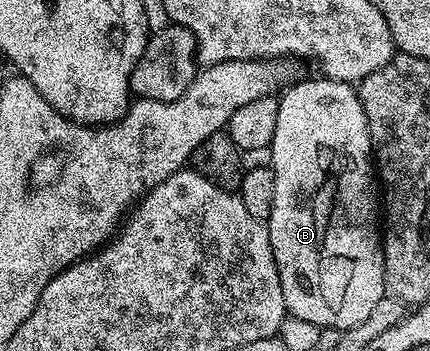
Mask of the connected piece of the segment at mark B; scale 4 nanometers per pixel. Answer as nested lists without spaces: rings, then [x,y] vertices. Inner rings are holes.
[[[317,78],[306,79],[303,83],[291,82],[281,92],[278,99],[276,137],[269,146],[272,170],[276,177],[276,197],[272,201],[272,213],[268,220],[268,226],[272,253],[276,257],[276,269],[280,273],[280,289],[284,289],[287,312],[301,321],[310,321],[320,328],[331,326],[343,332],[360,325],[368,317],[372,317],[372,309],[376,309],[376,305],[380,305],[383,295],[386,294],[384,253],[382,252],[380,230],[380,191],[376,186],[376,164],[370,149],[368,121],[364,117],[364,109],[358,100],[357,90],[351,84],[340,82],[339,79]]]

